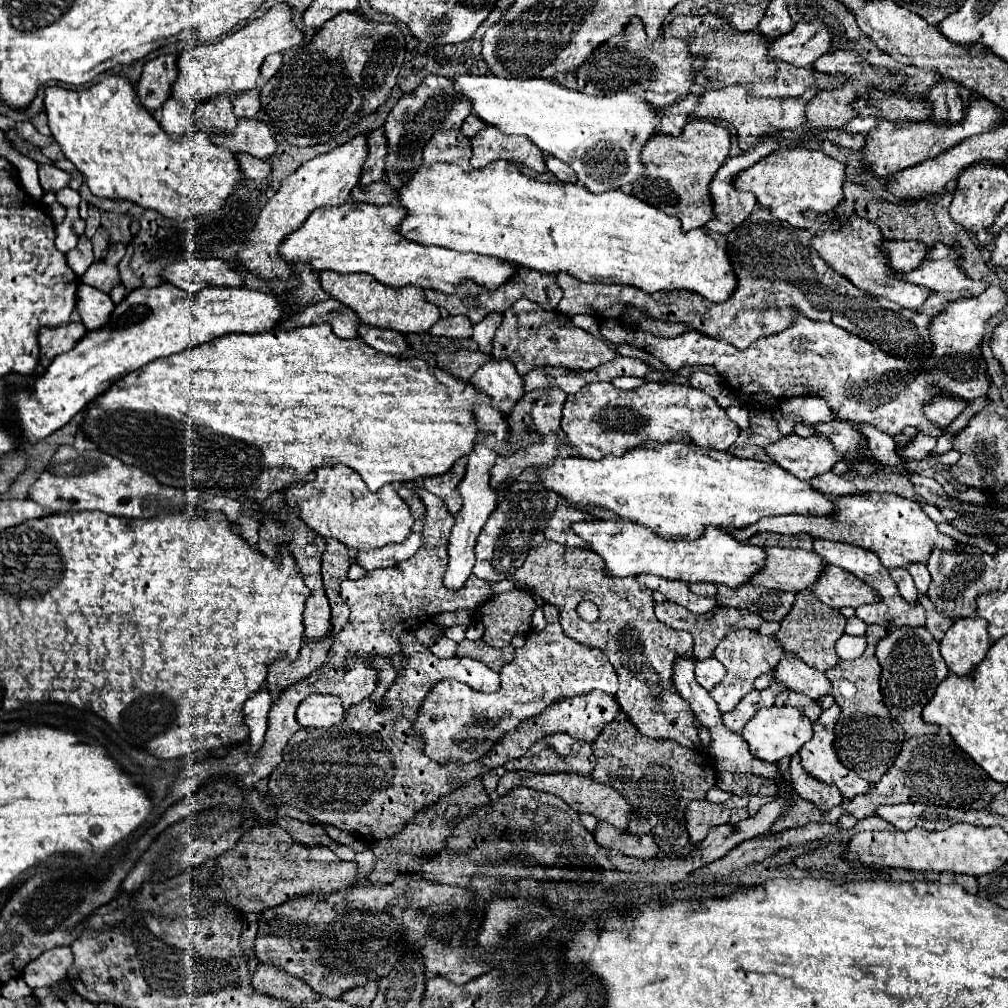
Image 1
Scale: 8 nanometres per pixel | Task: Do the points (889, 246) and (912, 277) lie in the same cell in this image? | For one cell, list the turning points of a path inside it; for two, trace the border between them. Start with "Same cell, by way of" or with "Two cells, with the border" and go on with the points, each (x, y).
Two cells, with the border (895, 273), (910, 272), (914, 268), (918, 268), (925, 260), (928, 252), (930, 251), (930, 248)

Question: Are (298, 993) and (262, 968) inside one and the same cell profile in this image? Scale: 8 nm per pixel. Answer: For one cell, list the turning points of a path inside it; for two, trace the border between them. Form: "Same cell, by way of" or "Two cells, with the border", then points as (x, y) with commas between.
Same cell, by way of (274, 989)

